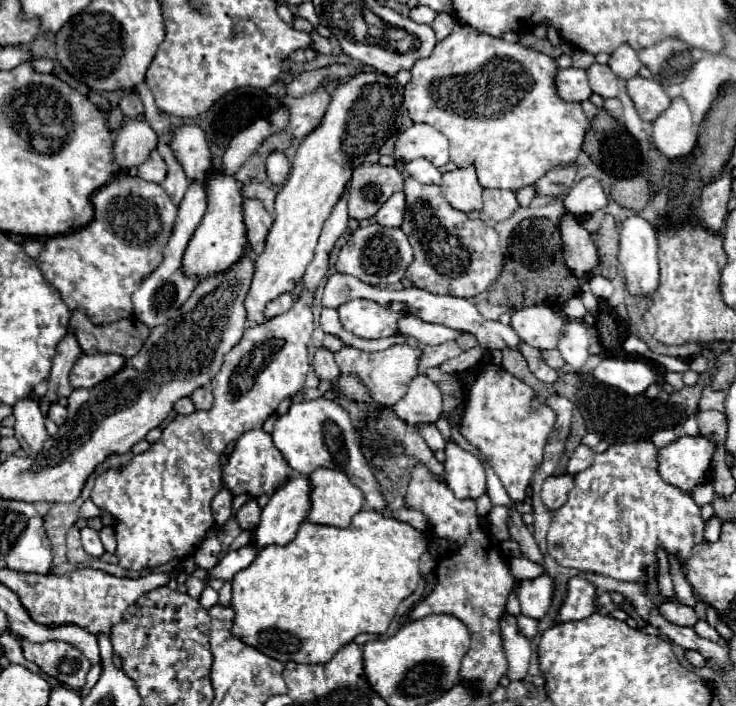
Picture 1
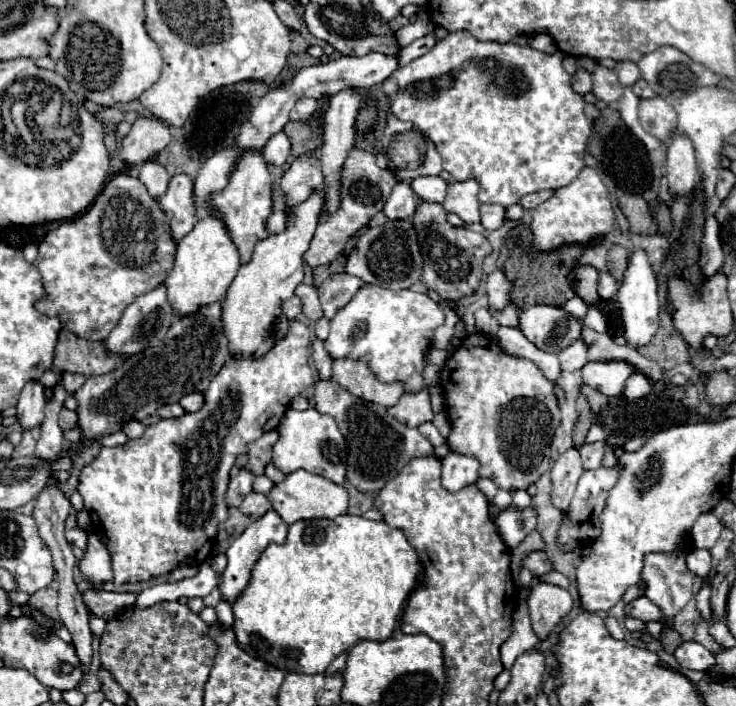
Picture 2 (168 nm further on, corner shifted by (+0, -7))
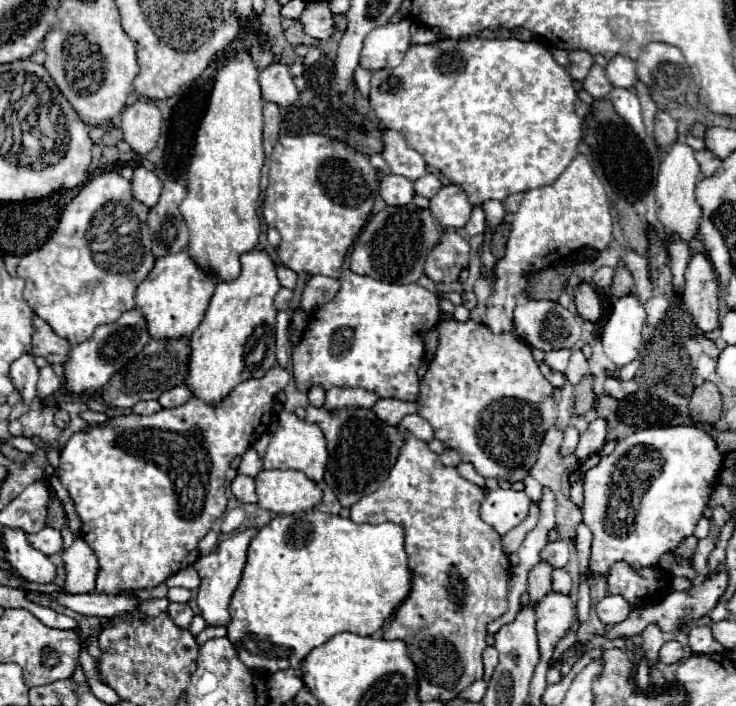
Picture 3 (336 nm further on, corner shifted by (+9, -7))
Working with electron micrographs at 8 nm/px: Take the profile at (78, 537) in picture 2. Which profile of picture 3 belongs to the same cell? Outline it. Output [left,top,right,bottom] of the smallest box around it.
[28,527,62,555]

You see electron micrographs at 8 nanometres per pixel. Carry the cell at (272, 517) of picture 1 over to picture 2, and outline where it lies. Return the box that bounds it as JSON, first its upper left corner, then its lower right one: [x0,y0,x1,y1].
[219,509,287,603]

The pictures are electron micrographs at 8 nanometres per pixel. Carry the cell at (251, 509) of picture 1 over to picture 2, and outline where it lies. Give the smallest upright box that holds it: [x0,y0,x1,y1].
[239,491,271,519]

